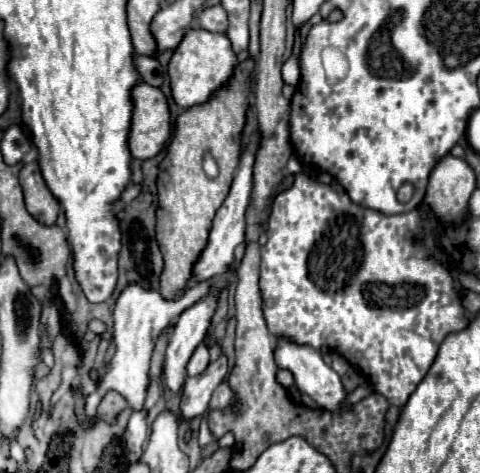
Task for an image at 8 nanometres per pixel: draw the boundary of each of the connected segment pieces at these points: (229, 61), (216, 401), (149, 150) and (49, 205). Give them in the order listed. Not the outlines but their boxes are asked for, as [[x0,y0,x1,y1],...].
[[169,28,237,108],[209,382,235,410],[129,82,171,160],[19,162,59,226]]

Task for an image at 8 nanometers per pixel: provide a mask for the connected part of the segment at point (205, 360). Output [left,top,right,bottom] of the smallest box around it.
[187,344,209,376]

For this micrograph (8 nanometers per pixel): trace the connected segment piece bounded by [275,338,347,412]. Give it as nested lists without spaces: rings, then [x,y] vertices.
[[[277,338],[275,342],[275,364],[279,368],[287,368],[293,378],[295,378],[295,384],[301,392],[307,392],[319,408],[323,410],[331,410],[331,412],[337,412],[339,410],[339,404],[345,400],[347,392],[345,388],[341,386],[341,378],[339,374],[327,366],[319,354],[319,350],[311,348],[311,346],[305,346],[305,344],[297,344],[297,342],[291,342],[287,338]]]

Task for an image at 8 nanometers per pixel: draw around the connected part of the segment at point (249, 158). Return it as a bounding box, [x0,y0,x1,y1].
[187,134,257,288]

